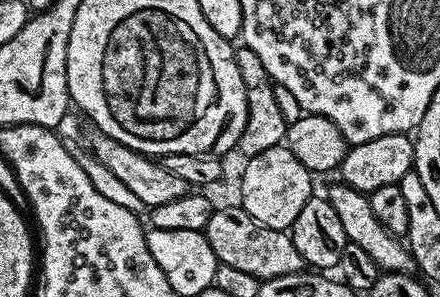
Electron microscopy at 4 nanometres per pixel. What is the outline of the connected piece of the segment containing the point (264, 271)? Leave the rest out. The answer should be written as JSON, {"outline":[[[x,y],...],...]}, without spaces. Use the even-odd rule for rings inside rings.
{"outline":[[[239,205],[217,206],[210,221],[204,226],[203,233],[210,241],[210,249],[214,249],[219,262],[235,265],[261,281],[305,270],[302,253],[294,249],[294,241],[288,231],[270,229],[256,223],[254,217],[250,217],[250,213],[246,213]]]}

